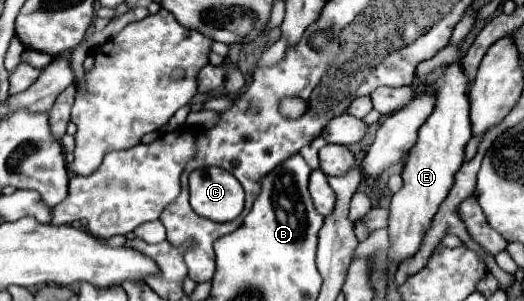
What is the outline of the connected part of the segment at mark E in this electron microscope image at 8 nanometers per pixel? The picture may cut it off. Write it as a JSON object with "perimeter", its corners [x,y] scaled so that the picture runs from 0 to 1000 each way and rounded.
{"perimeter":[[[859,216],[836,256],[836,269],[817,289],[828,316],[836,316],[832,349],[824,382],[813,395],[813,415],[802,422],[794,482],[779,508],[779,528],[767,568],[771,621],[756,648],[748,648],[748,674],[744,674],[744,721],[740,721],[740,774],[744,774],[740,867],[744,874],[763,880],[767,867],[790,854],[802,834],[805,794],[821,761],[840,674],[859,641],[870,568],[885,542],[885,495],[901,455],[901,415],[893,389],[897,342],[889,322],[889,282],[893,282],[893,262],[885,249],[885,229],[878,216]]]}

